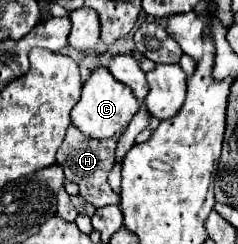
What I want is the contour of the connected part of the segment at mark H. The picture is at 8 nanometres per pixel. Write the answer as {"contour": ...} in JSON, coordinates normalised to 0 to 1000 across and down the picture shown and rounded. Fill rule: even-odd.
{"contour":[[[298,512],[282,529],[282,553],[265,570],[265,594],[239,619],[239,676],[265,684],[273,701],[273,734],[307,742],[332,758],[332,799],[382,832],[391,848],[441,848],[441,840],[492,840],[500,832],[500,799],[475,791],[475,775],[450,750],[450,709],[475,684],[483,660],[483,602],[500,578],[508,545],[483,561],[458,561],[441,578],[399,578],[357,561],[340,537],[315,537],[315,520]]]}

